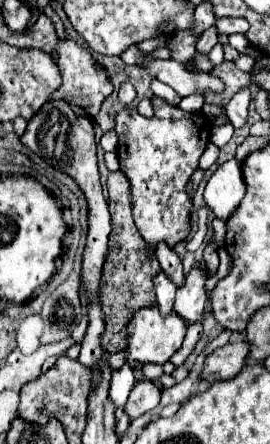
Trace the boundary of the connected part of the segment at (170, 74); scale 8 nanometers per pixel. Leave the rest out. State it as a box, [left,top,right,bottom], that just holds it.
[144,54,224,98]

